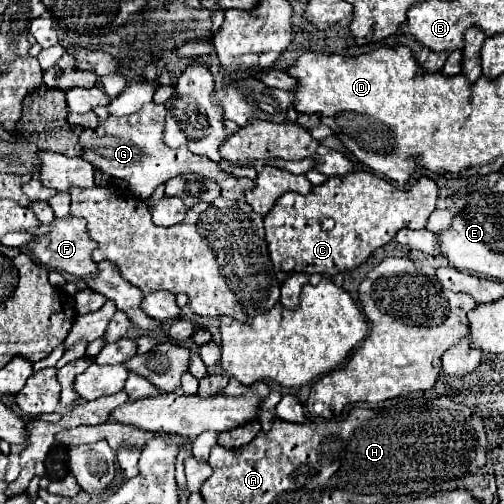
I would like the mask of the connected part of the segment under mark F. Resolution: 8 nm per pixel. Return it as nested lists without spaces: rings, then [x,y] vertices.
[[[75,216],[63,218],[63,220],[55,218],[51,234],[37,236],[25,248],[33,254],[33,258],[39,264],[43,264],[43,266],[47,266],[51,270],[67,272],[67,274],[73,274],[77,278],[89,278],[93,274],[97,274],[97,264],[91,258],[93,250],[97,248],[97,242],[93,242],[93,240],[87,238],[87,228],[85,228],[85,220],[83,218],[75,218]]]

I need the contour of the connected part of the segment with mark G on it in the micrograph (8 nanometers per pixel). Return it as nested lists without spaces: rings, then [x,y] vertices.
[[[149,102],[145,104],[139,112],[131,116],[109,116],[107,120],[101,120],[95,130],[83,130],[79,142],[85,148],[83,158],[97,166],[101,172],[113,176],[113,178],[123,178],[131,186],[131,192],[147,200],[153,190],[159,184],[165,184],[167,180],[179,176],[179,174],[197,174],[201,178],[213,180],[221,186],[221,194],[229,200],[241,200],[247,190],[253,190],[255,182],[249,178],[235,178],[227,172],[223,172],[217,162],[193,154],[187,146],[179,148],[169,148],[163,142],[163,130],[165,130],[165,106]]]

